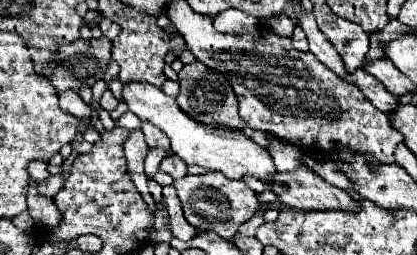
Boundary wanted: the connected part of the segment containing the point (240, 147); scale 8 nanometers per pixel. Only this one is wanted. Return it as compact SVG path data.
M142 81L124 83L122 101L142 121L148 121L154 127L158 127L160 131L164 131L170 139L172 153L178 155L180 159L184 159L188 165L200 165L210 171L220 171L228 179L240 179L242 175L252 175L252 177L264 181L266 185L270 185L270 177L274 175L272 157L268 155L268 151L264 147L258 147L244 133L196 123L192 117L188 117L184 111L180 111L174 97L164 95L158 87L154 87L150 83L142 83Z

